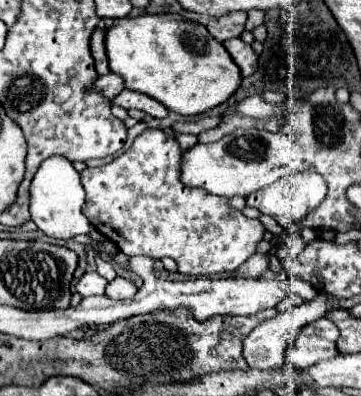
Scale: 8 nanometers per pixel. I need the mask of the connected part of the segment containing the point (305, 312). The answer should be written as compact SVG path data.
M317 294L315 300L303 302L301 306L295 306L295 308L291 308L291 310L287 310L287 312L279 312L275 318L261 322L261 324L245 338L245 342L243 342L243 344L245 344L243 356L245 356L247 364L249 364L251 368L257 368L257 370L269 370L269 368L281 366L281 364L285 362L285 350L287 350L289 342L301 332L301 328L307 326L307 324L311 324L311 322L315 322L315 320L319 320L319 318L323 318L329 310L333 310L333 308L337 308L337 306L339 306L339 302L333 300L333 298L329 298L329 294Z

